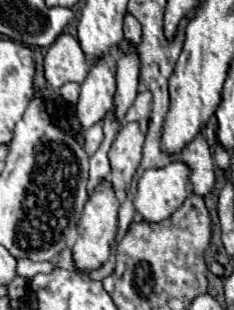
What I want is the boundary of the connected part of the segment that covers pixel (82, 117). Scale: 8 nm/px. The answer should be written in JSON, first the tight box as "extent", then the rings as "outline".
{"extent":[77,60,115,130],"outline":[[[99,60],[91,66],[85,82],[81,84],[81,96],[77,102],[77,118],[81,128],[87,130],[113,108],[115,96],[115,74],[109,70],[105,60]]]}

